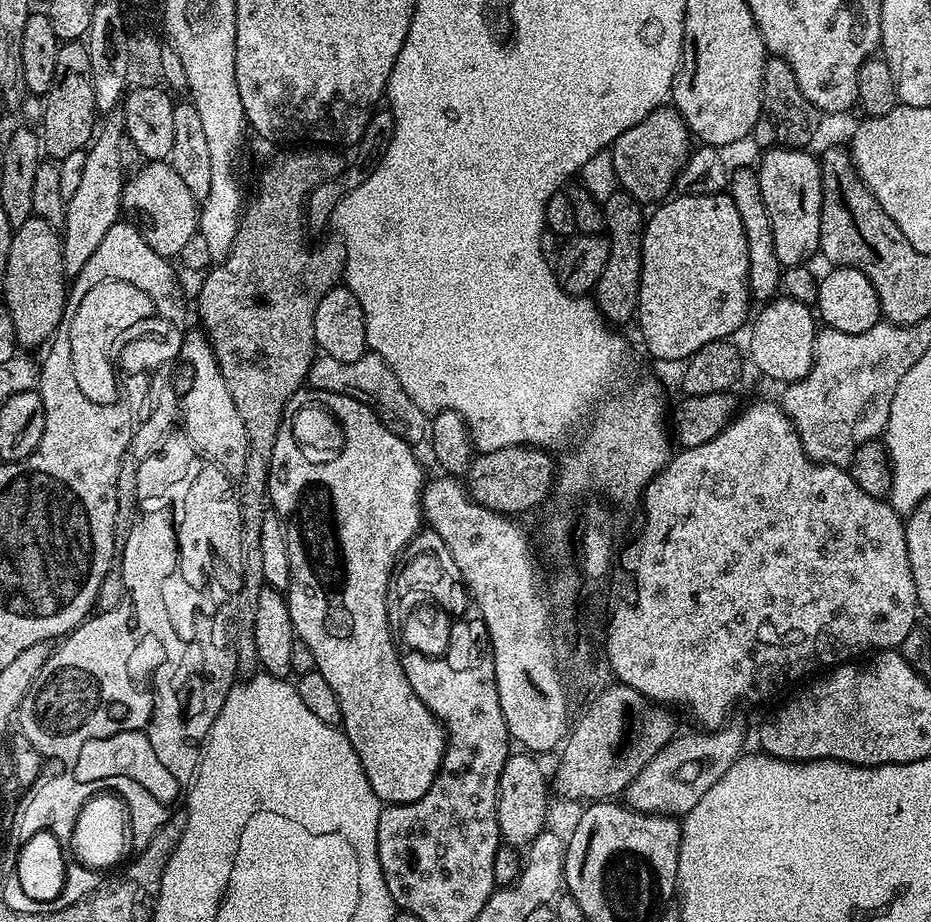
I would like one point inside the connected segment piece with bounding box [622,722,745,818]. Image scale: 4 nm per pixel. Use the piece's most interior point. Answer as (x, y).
(670, 784)

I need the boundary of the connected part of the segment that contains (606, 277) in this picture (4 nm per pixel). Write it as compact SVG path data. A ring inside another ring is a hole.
M617 190L603 202L605 214L604 232L610 246L610 258L606 258L606 270L598 278L594 289L596 309L609 325L621 326L637 315L640 306L640 275L642 274L642 238L646 223L646 212L640 201L630 193Z

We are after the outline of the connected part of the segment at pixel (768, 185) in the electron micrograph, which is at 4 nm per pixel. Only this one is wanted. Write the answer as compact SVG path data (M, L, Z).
M769 148L758 161L758 186L762 190L762 202L766 202L766 214L770 214L770 226L774 230L774 250L778 250L778 258L784 268L793 268L796 264L807 265L808 259L820 252L822 174L819 159L810 153L803 148Z

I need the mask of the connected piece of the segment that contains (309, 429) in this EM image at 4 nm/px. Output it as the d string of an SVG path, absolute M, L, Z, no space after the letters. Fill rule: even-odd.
M309 391L308 405L300 408L296 413L289 415L280 421L280 429L274 438L274 450L268 463L268 498L271 507L280 517L284 526L284 536L288 540L290 550L290 586L286 593L288 609L292 625L299 640L306 642L310 648L316 663L315 671L320 672L338 698L338 706L341 707L342 730L348 735L350 746L354 746L356 759L366 770L366 778L372 787L372 795L376 796L385 805L409 804L426 790L434 782L434 778L440 773L440 763L444 757L444 728L436 715L424 705L422 698L414 694L410 682L400 665L400 653L394 643L394 632L388 629L388 596L390 600L390 581L394 576L400 554L403 552L416 533L422 528L422 497L426 483L426 468L421 464L417 449L406 443L398 434L391 432L378 418L378 414L370 406L366 406L361 400L355 400L352 396L342 394L330 394L329 392Z

